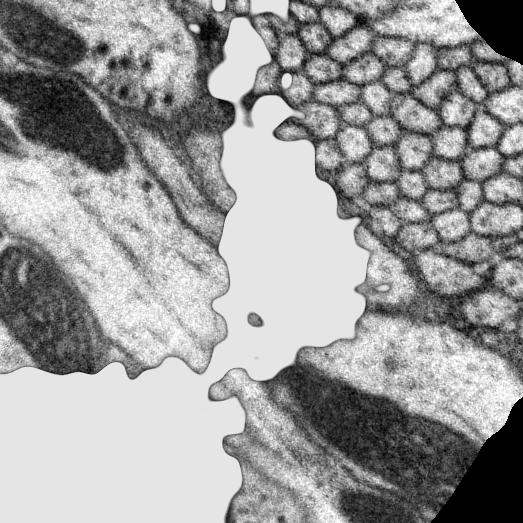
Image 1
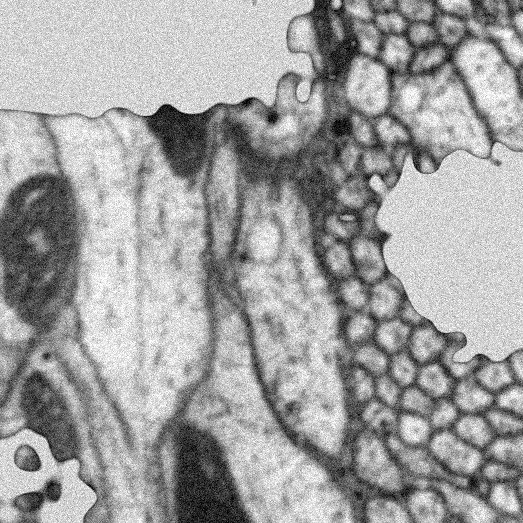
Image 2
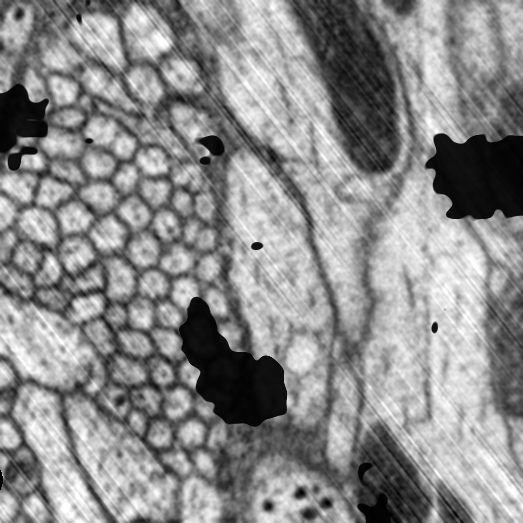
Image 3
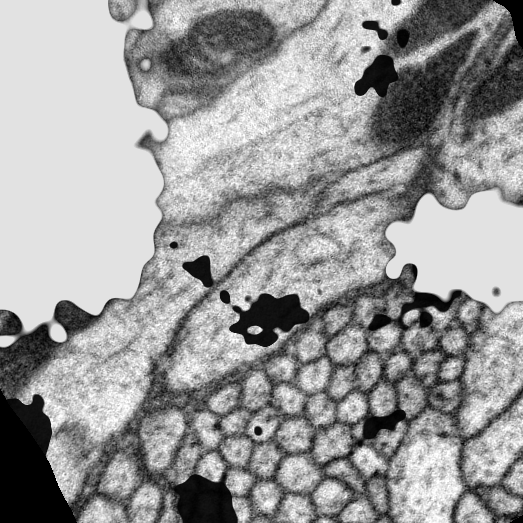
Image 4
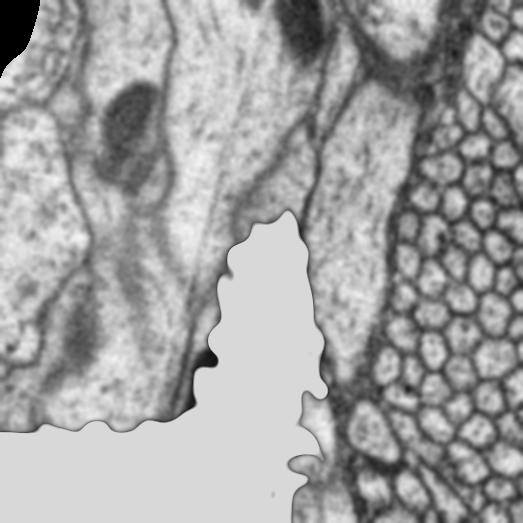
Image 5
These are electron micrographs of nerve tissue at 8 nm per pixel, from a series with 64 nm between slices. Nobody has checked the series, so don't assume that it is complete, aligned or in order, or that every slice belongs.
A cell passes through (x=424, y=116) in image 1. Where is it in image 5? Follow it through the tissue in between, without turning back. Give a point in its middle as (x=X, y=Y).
(x=493, y=312)

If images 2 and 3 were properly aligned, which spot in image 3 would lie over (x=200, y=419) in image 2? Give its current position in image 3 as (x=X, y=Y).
(x=366, y=172)

